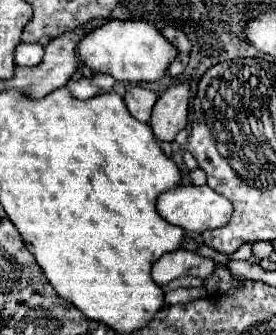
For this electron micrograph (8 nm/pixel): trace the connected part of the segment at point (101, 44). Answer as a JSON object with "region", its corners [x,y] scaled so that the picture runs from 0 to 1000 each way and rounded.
{"region":[[[391,63],[384,75],[304,104],[283,140],[283,164],[304,194],[319,194],[333,212],[391,218],[420,242],[449,248],[572,242],[645,170],[645,146],[536,63]]]}

